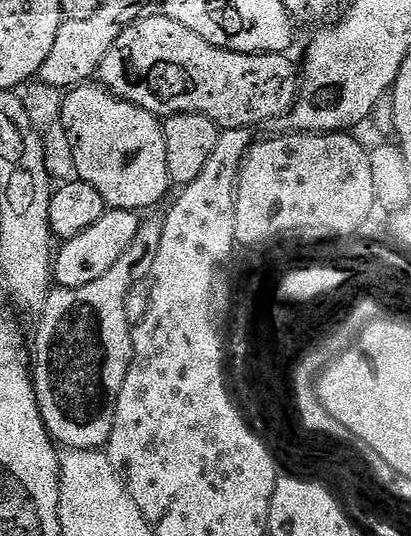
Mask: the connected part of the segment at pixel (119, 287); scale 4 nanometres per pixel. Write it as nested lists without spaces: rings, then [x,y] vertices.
[[[162,220],[142,222],[139,237],[129,243],[125,255],[101,275],[101,279],[93,279],[93,283],[85,283],[85,287],[76,289],[52,288],[47,294],[39,321],[39,330],[35,333],[35,353],[33,349],[33,368],[31,380],[35,383],[35,394],[41,411],[41,419],[45,423],[52,441],[64,450],[93,449],[102,450],[111,438],[115,405],[119,401],[121,391],[125,387],[125,375],[135,358],[135,339],[133,323],[129,315],[125,315],[125,299],[129,291],[138,281],[147,281],[153,271],[153,263],[157,263],[157,251],[161,248],[163,234]]]

